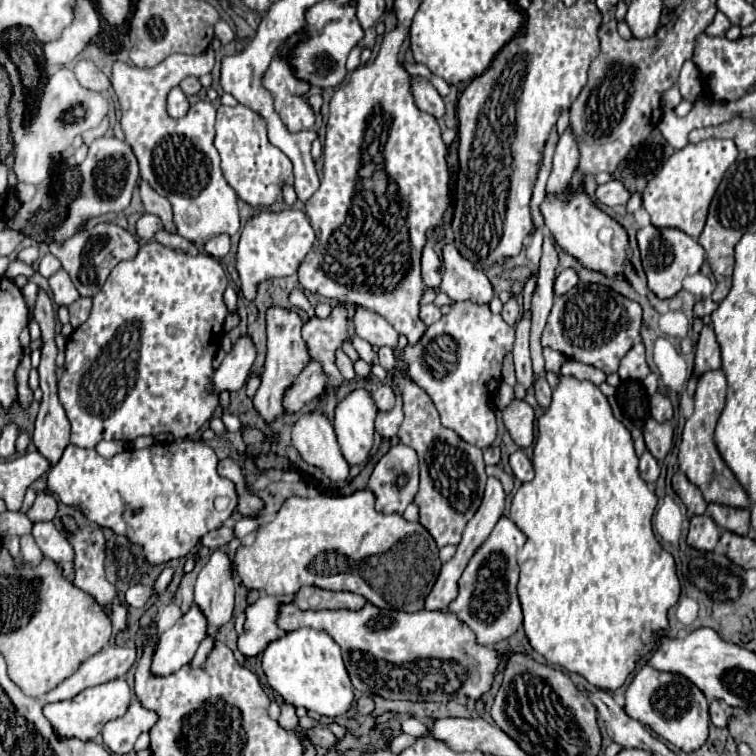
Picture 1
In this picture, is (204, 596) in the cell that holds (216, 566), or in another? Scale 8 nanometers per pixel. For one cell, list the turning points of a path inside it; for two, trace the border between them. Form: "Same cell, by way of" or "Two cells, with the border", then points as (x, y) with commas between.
Same cell, by way of (211, 582)

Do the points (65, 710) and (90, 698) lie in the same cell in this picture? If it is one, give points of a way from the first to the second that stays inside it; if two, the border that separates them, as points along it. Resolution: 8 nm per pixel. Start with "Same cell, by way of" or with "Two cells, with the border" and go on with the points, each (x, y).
Same cell, by way of (75, 709)

